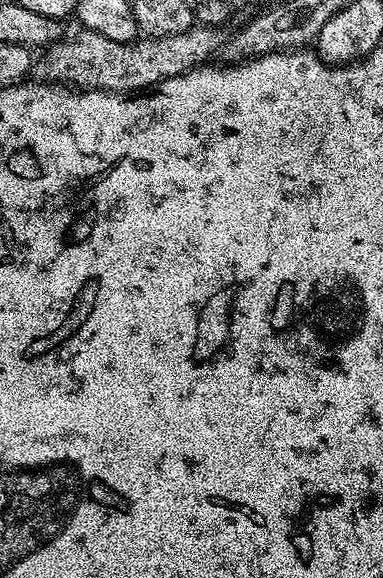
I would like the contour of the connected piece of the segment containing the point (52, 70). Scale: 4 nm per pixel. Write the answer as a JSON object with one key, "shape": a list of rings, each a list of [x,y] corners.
{"shape":[[[196,25],[190,27],[185,33],[177,33],[173,37],[140,38],[134,43],[122,43],[121,41],[109,41],[109,37],[103,37],[101,33],[76,30],[76,35],[64,37],[50,47],[42,48],[43,55],[34,60],[33,75],[36,80],[53,83],[56,85],[70,85],[75,89],[89,91],[117,91],[120,93],[142,93],[154,88],[155,84],[183,75],[192,71],[195,67],[206,64],[210,55],[214,56],[223,44],[226,43],[228,32],[220,27],[206,27]]]}

